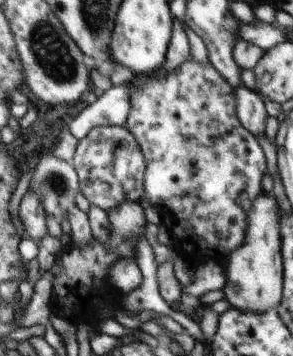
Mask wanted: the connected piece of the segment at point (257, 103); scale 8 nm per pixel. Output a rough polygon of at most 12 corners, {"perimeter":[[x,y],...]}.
{"perimeter":[[234,88],[236,116],[255,136],[269,116],[260,94]]}

